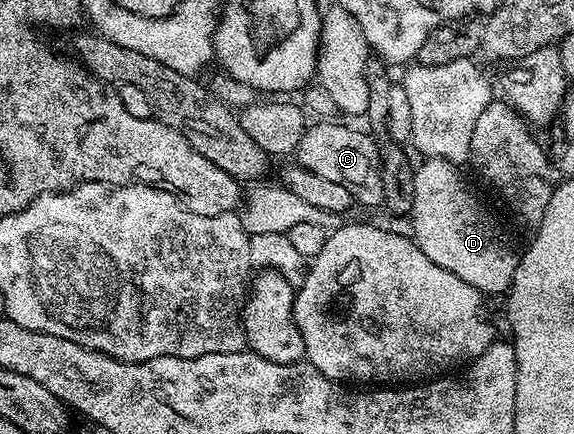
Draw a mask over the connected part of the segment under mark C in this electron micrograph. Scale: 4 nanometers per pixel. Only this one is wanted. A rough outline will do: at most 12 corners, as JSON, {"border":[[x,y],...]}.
{"border":[[339,122],[306,126],[296,162],[354,200],[380,204],[377,140]]}

